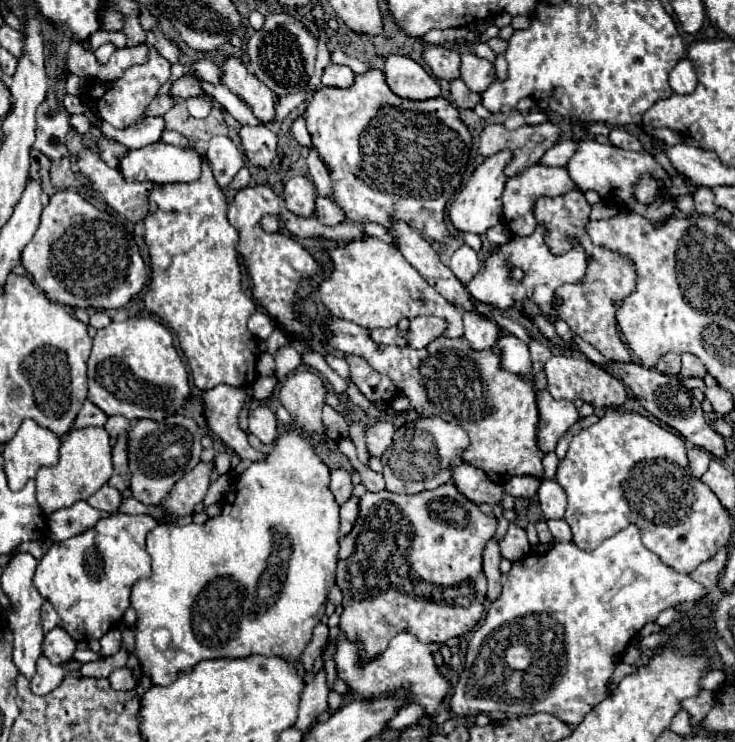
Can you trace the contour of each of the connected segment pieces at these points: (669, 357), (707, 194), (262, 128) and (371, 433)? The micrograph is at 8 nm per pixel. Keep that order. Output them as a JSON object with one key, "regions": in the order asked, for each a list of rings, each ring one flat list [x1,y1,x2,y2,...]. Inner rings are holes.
{"regions":[[[667,353,659,359,657,367,655,367,659,373,663,375,679,375,679,369,681,369,681,357,677,353]],[[697,187,695,195,693,195,697,213,699,213,699,215,713,215,713,213,717,211,713,199,715,199,715,195,713,195,711,189,707,189,707,187]],[[245,125,239,135,243,153,249,159,249,163,255,167,269,167,277,155,277,135,267,125]],[[379,419,377,423,373,423,373,425,367,429,367,449,369,449,369,455,381,457,383,451,391,445,393,433,395,433,393,421]]]}

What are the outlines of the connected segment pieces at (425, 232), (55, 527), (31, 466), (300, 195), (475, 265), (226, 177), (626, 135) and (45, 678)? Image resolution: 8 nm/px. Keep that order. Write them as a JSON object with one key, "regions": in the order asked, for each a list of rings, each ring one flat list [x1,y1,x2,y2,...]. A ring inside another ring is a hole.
{"regions":[[[369,69,363,75,355,75,355,83,347,89,321,87,315,91,307,105,305,119,311,141,317,147,323,163,327,163,333,201,343,209,349,221,361,225,371,221,391,229,393,221,399,219,419,231,425,239,443,243,449,237,449,229,445,225,445,205,463,181,469,163,469,151,473,145,473,137,465,123,459,119,459,111,451,101,443,97,425,101,399,99,387,87,383,71],[389,105,393,105,393,133,367,133,369,125,381,125,377,119,381,115,381,109]],[[77,501,67,509,59,509,47,515,47,535,51,541,65,541,91,527,107,513,93,509,87,501]],[[25,419,15,437,3,445,5,475,9,487,19,491,29,479,35,479,39,467,51,467,59,459,61,439,49,429,39,427,33,419]],[[295,175,287,179,285,187,287,187,287,209,301,217,313,215,317,195,311,179,305,175]],[[463,245,463,247,459,247,453,253,453,257,451,257,451,271,455,273,455,277,461,283,467,283,479,269,481,269,479,255,469,245]],[[213,137,207,147,207,157,211,161,215,181,221,187,227,187,233,181,233,175,245,165,241,149,229,137]],[[617,127,611,129,609,141,611,141,611,145,615,145,615,147,619,147,619,149,631,149,631,151,641,151,641,149,643,149,641,143,639,143,639,139,637,139,635,135,631,135,629,131,621,129,621,127,619,127,619,129,617,129]],[[41,655,37,659,37,673,35,677,31,679,31,691,35,695,47,695,51,693,55,687,61,685,65,677,65,669,63,665,57,665,57,663,51,663,45,655]]]}

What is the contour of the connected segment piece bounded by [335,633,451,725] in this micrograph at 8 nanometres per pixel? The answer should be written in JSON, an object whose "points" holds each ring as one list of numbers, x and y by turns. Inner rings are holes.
{"points":[[399,633,391,639,387,651,381,657,377,657,377,659,369,661,367,665,359,667,357,659,355,659,357,645,343,639,343,635,339,635,337,641,339,641,339,645,335,645,335,667,339,669,339,677,345,679,357,695,361,695,365,699,371,699,371,697,391,695,391,693,401,693,403,697,407,697,407,693,409,693,409,697,415,703,425,707,427,717,431,717,437,725,451,719,449,711,443,705,443,697,449,693,451,685,439,673,439,669,433,661,431,653,439,649,435,643,419,643,417,637,413,637,411,633]]}

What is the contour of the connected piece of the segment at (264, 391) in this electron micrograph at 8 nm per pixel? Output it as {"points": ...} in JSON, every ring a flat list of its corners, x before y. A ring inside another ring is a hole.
{"points":[[275,375,258,378,253,385,253,398,259,401,266,400,273,393,277,382]]}

